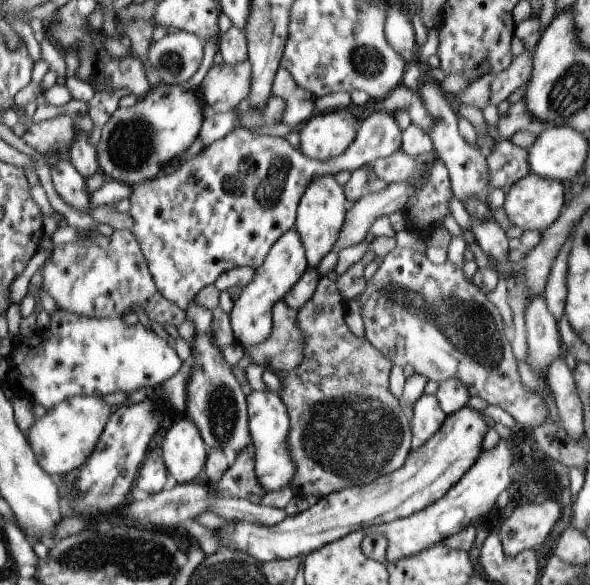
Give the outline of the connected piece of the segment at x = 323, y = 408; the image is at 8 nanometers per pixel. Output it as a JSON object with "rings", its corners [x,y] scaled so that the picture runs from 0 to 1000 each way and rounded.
{"rings":[[[542,472],[536,491],[532,492],[527,513],[515,516],[515,520],[512,520],[512,526],[498,537],[502,557],[505,557],[508,571],[515,574],[515,595],[512,595],[515,602],[512,602],[512,615],[508,615],[508,622],[505,622],[498,632],[488,632],[488,636],[471,636],[468,641],[469,648],[475,650],[468,668],[471,670],[476,687],[481,694],[485,694],[485,706],[488,708],[488,715],[492,715],[492,732],[488,735],[488,749],[485,749],[485,759],[488,759],[488,776],[492,776],[492,783],[495,783],[495,790],[498,790],[498,817],[492,821],[492,827],[485,827],[478,838],[468,838],[468,841],[463,843],[447,841],[447,838],[444,838],[444,831],[437,831],[437,824],[434,824],[434,814],[431,814],[431,783],[427,783],[427,773],[431,773],[431,769],[427,769],[427,759],[420,759],[414,769],[407,769],[407,773],[400,776],[398,786],[390,791],[386,802],[380,807],[380,810],[376,810],[376,814],[373,814],[373,819],[364,827],[358,827],[358,838],[366,841],[366,848],[369,848],[369,851],[412,853],[434,863],[481,870],[485,867],[485,855],[481,855],[485,838],[495,839],[495,844],[525,844],[525,848],[536,848],[537,853],[542,853],[551,851],[556,844],[571,841],[573,838],[581,838],[588,832],[625,827],[631,821],[637,821],[637,817],[642,817],[644,814],[656,814],[681,798],[681,793],[686,790],[690,778],[702,761],[697,752],[693,726],[695,716],[685,711],[685,699],[678,694],[678,685],[658,670],[658,643],[664,624],[617,578],[603,578],[603,574],[598,574],[593,569],[593,564],[590,564],[583,550],[583,530],[585,515],[573,504],[571,494],[568,492],[568,482],[563,479],[563,474]]]}

